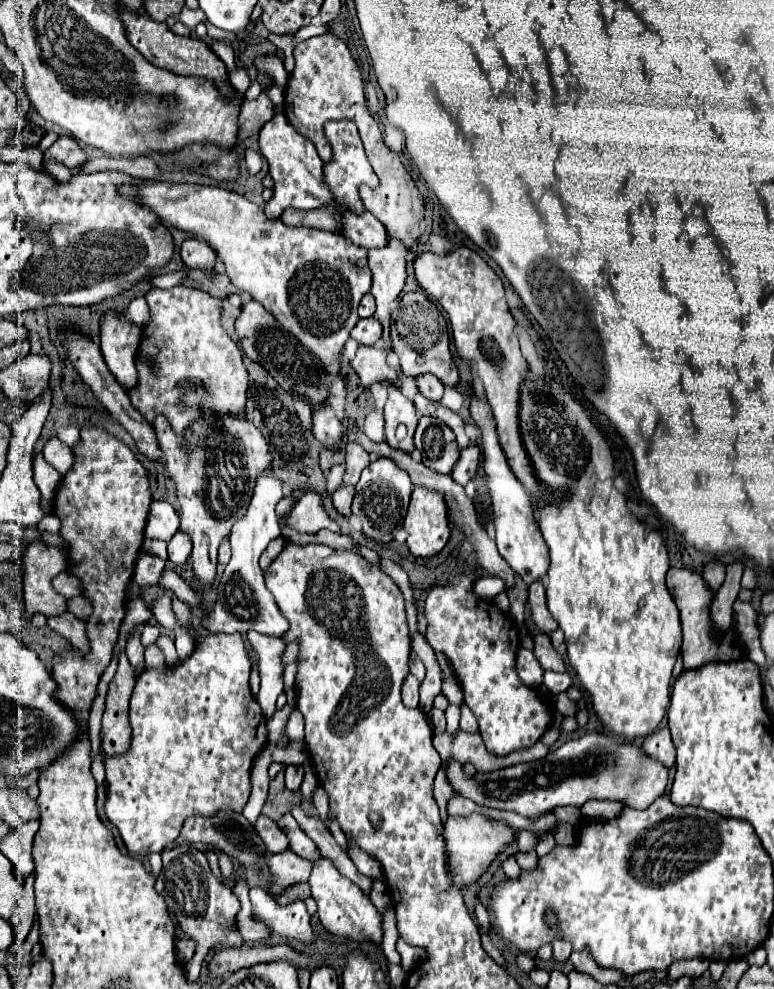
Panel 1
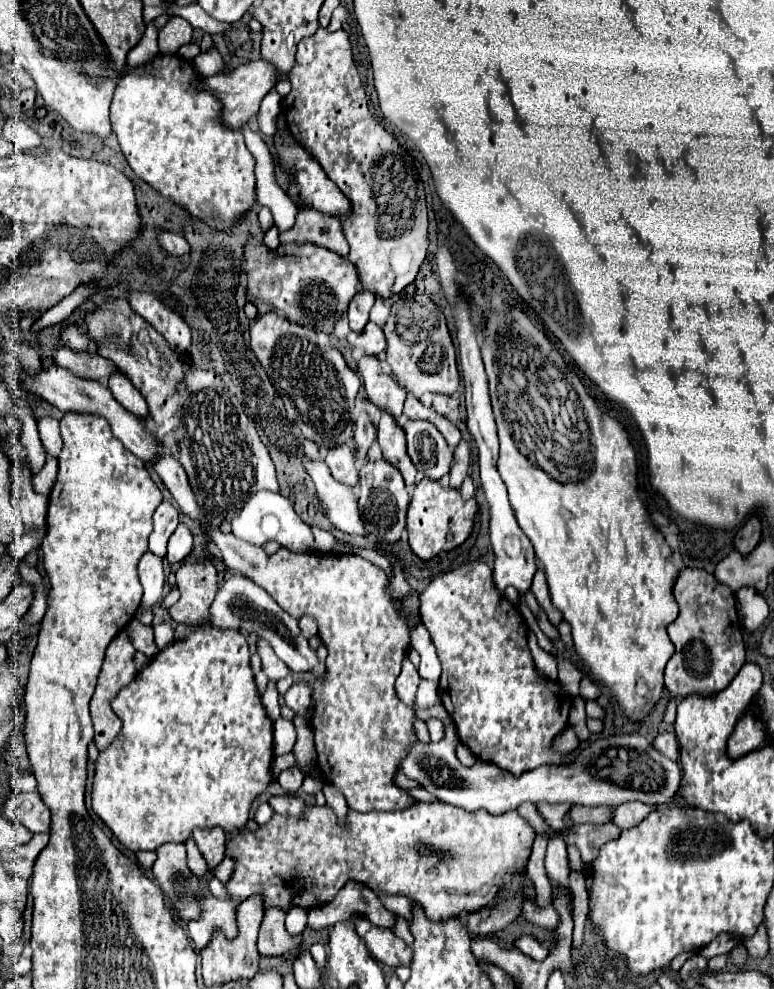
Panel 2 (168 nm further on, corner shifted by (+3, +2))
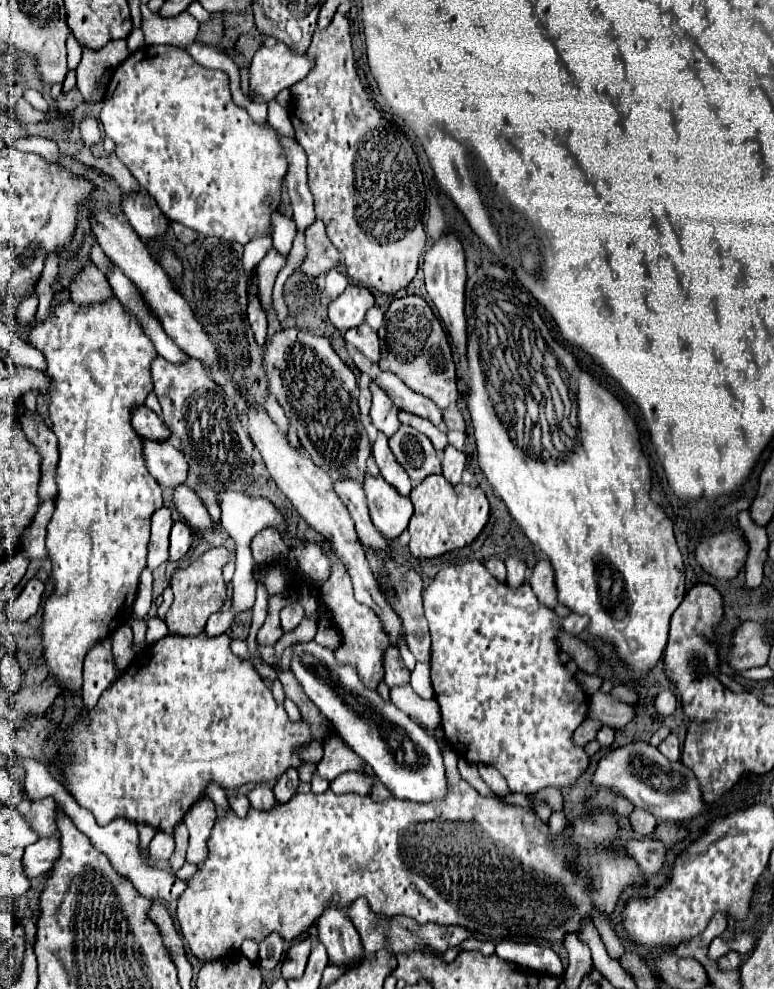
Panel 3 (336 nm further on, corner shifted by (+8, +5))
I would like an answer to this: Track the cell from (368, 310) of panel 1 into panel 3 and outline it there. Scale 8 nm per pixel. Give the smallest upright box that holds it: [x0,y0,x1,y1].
[328,285,374,331]

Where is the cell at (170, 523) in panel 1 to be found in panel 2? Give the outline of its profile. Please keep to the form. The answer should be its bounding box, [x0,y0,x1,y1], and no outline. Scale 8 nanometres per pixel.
[149,502,179,558]

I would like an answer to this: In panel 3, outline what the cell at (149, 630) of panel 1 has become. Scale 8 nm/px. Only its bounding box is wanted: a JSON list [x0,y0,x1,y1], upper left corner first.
[134,569,152,619]

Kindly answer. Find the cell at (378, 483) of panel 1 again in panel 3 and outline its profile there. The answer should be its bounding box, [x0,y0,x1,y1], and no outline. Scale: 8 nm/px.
[362,475,412,539]

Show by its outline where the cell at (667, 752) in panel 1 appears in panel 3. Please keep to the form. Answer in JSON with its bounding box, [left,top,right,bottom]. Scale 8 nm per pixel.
[658,733,680,761]

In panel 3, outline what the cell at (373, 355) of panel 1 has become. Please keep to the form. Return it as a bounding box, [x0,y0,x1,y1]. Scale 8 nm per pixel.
[370,381,400,437]

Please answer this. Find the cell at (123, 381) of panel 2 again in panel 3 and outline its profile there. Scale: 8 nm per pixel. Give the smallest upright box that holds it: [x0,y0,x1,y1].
[130,405,168,441]

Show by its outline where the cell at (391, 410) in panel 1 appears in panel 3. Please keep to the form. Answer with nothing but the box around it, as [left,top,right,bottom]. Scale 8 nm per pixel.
[372,433,412,495]

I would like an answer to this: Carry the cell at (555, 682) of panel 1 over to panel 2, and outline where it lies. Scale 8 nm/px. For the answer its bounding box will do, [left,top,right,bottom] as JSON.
[581,676,601,700]

